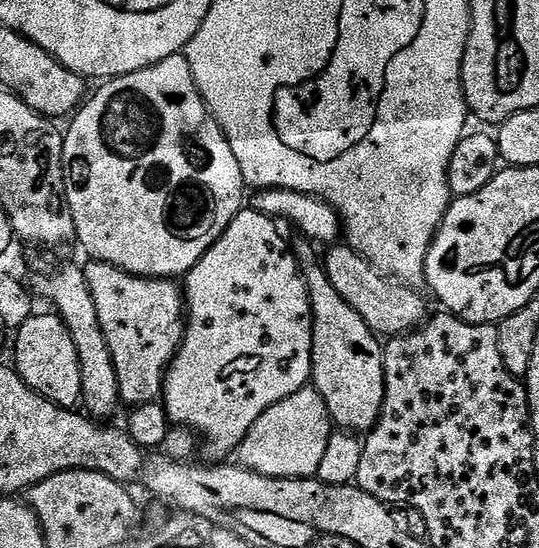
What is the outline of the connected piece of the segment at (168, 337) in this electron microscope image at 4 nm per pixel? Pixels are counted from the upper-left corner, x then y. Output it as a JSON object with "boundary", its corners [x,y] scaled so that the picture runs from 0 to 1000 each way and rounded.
{"boundary":[[[167,473],[163,480],[156,484],[161,522],[169,529],[169,544],[176,544],[184,595],[191,595],[191,617],[199,617],[199,631],[213,661],[213,690],[221,690],[224,737],[252,741],[297,732],[306,706],[306,681],[343,615],[343,542],[338,527],[330,520],[327,526],[321,520],[327,516],[314,507],[247,504],[241,496],[195,482],[189,474]]]}

